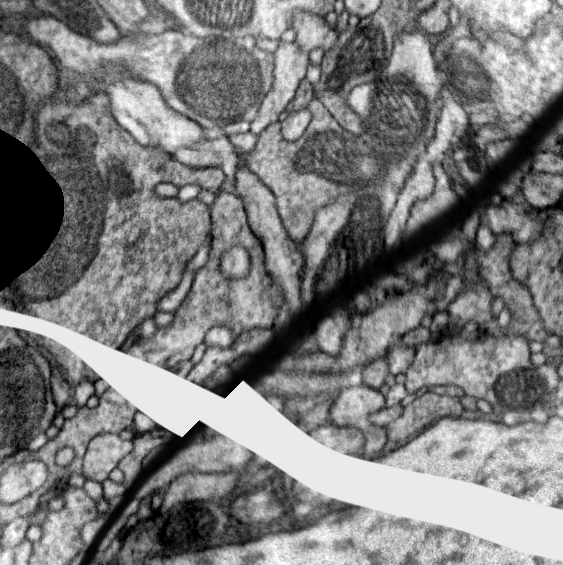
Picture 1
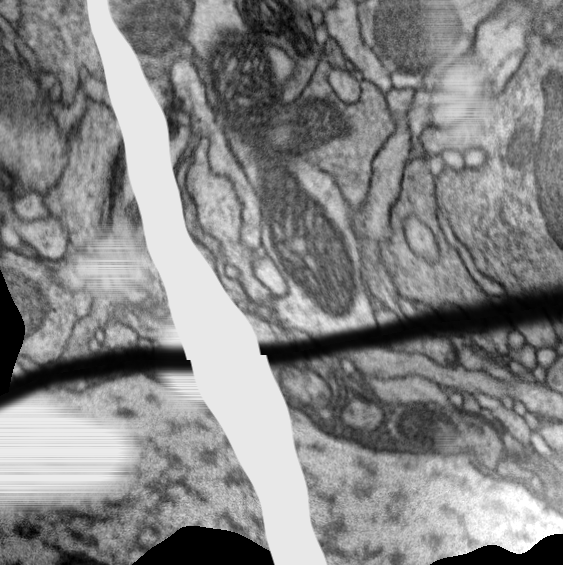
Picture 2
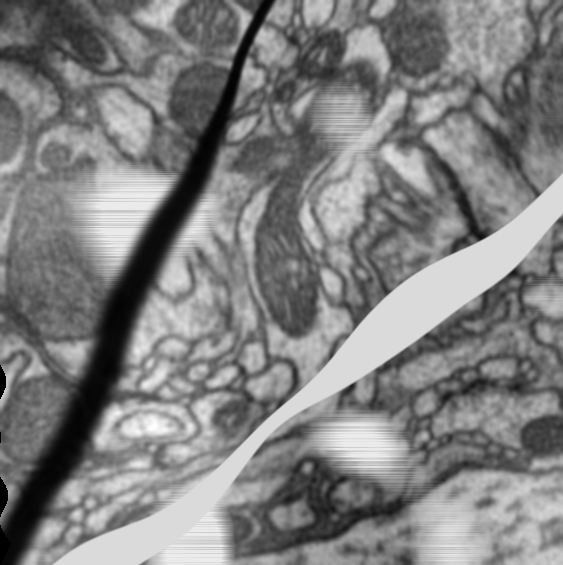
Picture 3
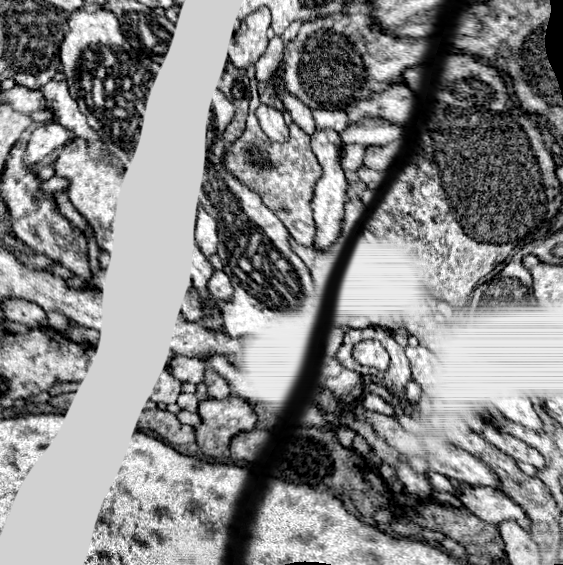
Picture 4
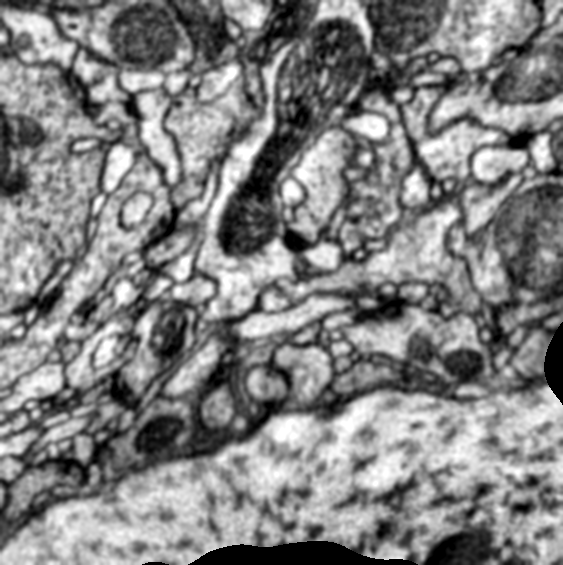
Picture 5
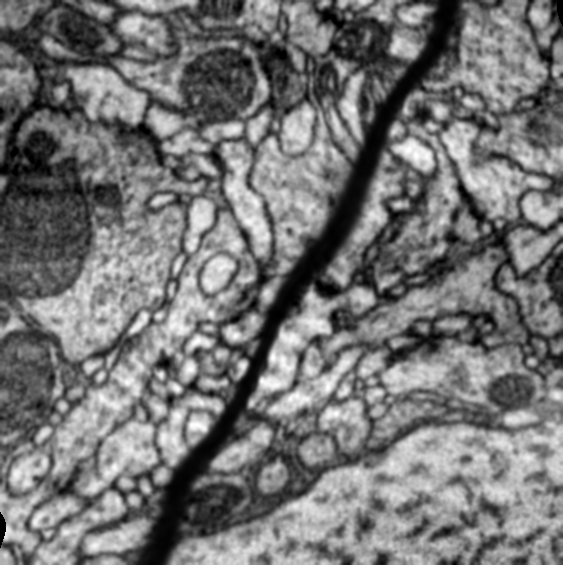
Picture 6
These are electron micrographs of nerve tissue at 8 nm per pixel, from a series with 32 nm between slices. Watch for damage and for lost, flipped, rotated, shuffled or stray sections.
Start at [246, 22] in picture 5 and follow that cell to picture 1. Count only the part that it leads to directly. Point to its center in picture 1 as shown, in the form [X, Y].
[311, 32]

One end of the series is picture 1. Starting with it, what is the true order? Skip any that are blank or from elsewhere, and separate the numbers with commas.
1, 2, 3, 4, 6, 5

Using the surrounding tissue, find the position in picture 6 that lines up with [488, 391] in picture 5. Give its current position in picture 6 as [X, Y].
[538, 417]

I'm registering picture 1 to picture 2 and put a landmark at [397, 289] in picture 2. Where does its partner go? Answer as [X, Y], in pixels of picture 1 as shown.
[274, 320]

